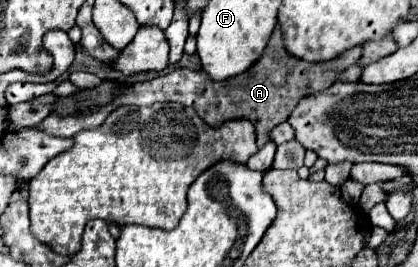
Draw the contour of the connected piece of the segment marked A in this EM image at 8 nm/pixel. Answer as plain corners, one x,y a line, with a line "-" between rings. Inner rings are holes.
275,27
273,35
269,39
269,45
265,47
263,57
243,75
237,75
237,77
231,77
225,81
211,81
205,71
175,69
167,75
155,77
155,79
145,81
145,83
125,85
113,103
99,107
87,115
81,113
75,117
61,117
61,115
51,113
39,125
39,129
47,131
49,135
73,137
75,133
79,133
83,129
97,129
101,125
101,121
121,105
153,105
153,103
165,103
165,101
179,101
187,107
193,107
197,111
197,115
203,117
203,121
211,127
219,127
221,123
231,121
231,119
249,119
255,125
257,147
261,149
265,143
271,141
271,135
269,135
271,129
277,127
279,123
287,121
291,111
295,109
295,105
303,97
325,91
327,87
331,87
337,81
337,75
341,71
345,71
347,67
351,67
353,63
357,63
359,57
361,57
361,47
355,47
355,49
349,49
347,53
339,55
337,59
331,59
325,63
307,63
303,59
289,55
283,49
281,31
279,31
279,27

